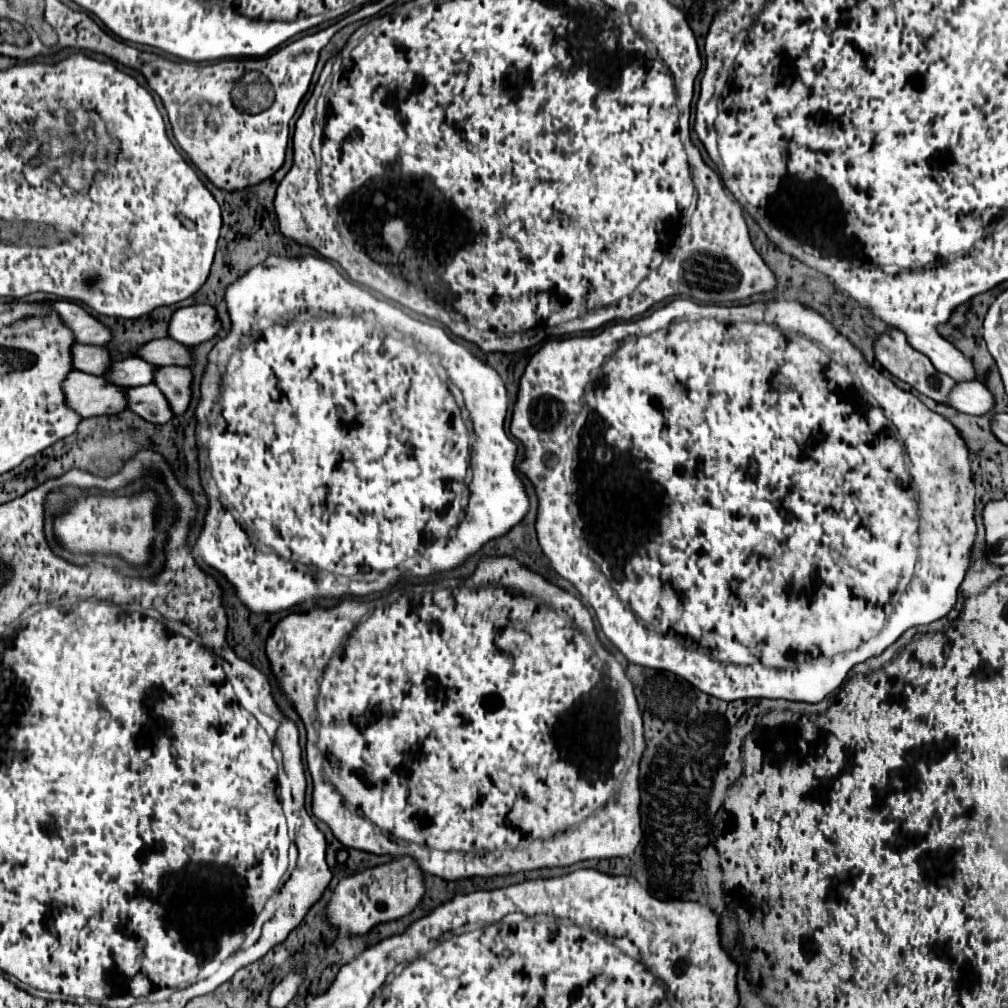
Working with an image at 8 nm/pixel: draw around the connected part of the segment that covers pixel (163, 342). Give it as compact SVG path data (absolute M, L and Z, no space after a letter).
M159 338L159 340L151 340L151 342L143 344L137 350L137 356L157 368L169 366L169 364L177 364L177 366L191 364L189 348L183 344L177 344L175 340L169 340L169 338Z

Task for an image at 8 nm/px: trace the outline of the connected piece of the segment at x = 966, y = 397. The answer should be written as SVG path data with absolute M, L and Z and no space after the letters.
M979 380L955 382L949 392L947 406L965 414L985 414L993 406L993 396Z

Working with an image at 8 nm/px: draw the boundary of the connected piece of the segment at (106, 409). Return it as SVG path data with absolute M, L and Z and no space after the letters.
M79 370L69 372L63 380L63 396L67 408L73 408L81 418L117 414L125 408L125 388L109 384L101 376L85 374Z

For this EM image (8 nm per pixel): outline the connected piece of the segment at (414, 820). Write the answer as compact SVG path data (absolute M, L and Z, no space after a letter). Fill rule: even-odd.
M513 558L481 560L475 576L465 580L461 588L441 588L439 590L439 582L431 586L421 584L421 586L409 586L403 590L395 590L379 598L371 606L369 602L345 600L339 606L329 608L329 610L317 608L307 614L285 616L273 628L271 636L267 638L265 650L271 660L271 670L277 676L283 692L289 696L297 714L305 722L307 768L314 784L313 814L319 820L327 822L335 838L349 848L367 850L375 854L389 854L389 856L409 854L421 864L421 868L427 874L441 876L447 880L471 878L471 876L497 876L497 874L511 874L511 872L521 872L521 870L535 870L535 868L569 866L569 864L591 860L591 858L629 856L641 840L637 778L640 776L639 764L643 750L646 748L642 714L634 693L634 686L628 680L621 680L618 690L617 686L607 686L607 702L605 702L605 686L601 684L601 660L595 656L585 636L575 628L575 625L586 637L589 637L589 644L593 644L593 650L597 652L597 656L601 656L601 660L611 664L609 672L613 672L613 668L617 668L617 662L599 644L595 636L593 616L583 606L580 598L571 593L565 593L565 590L559 590L550 582L545 582L541 576L525 570ZM553 609L570 620L557 616ZM613 708L618 708L618 717L613 716ZM619 759L624 760L627 768L619 766L621 764ZM595 814L599 816L599 832L597 830L585 832L585 820L589 818L593 822L591 816Z

